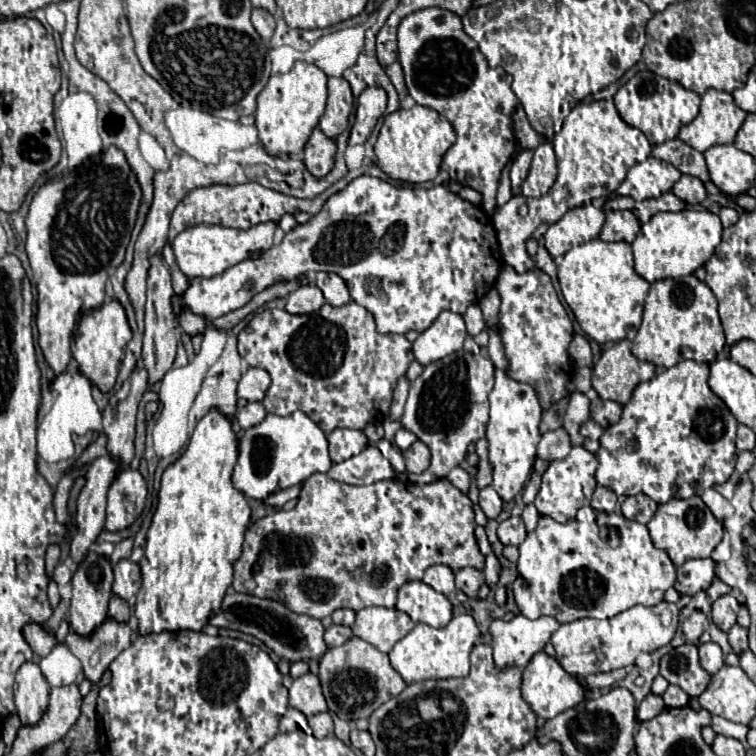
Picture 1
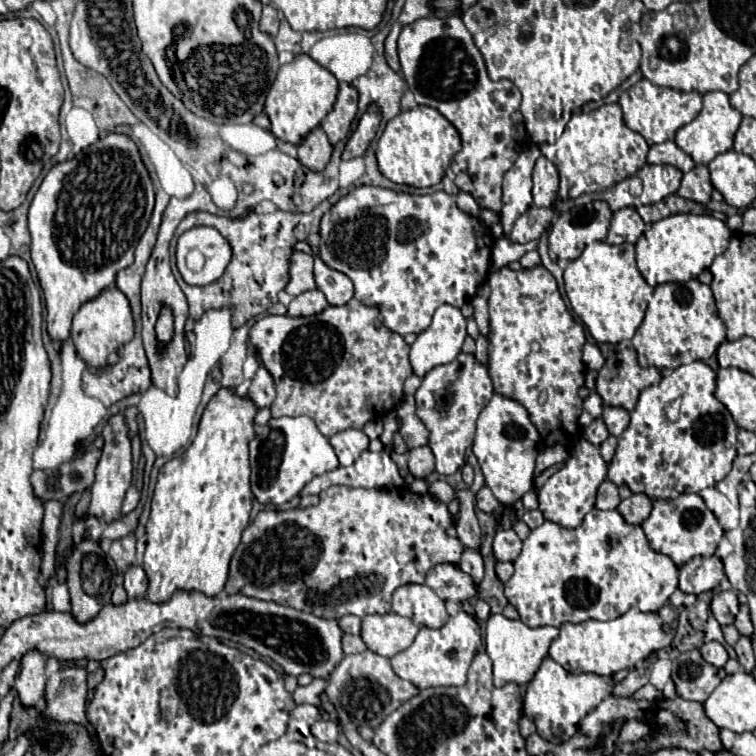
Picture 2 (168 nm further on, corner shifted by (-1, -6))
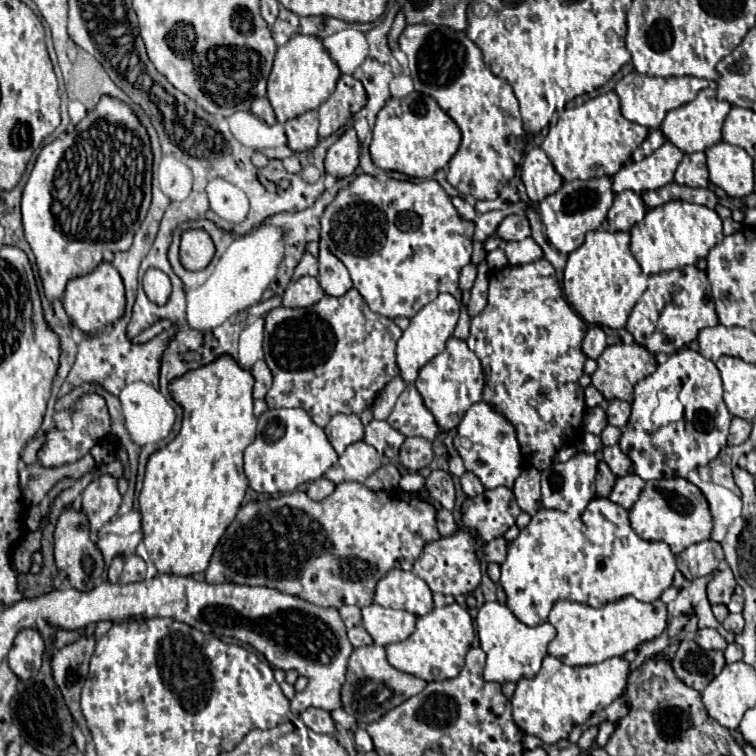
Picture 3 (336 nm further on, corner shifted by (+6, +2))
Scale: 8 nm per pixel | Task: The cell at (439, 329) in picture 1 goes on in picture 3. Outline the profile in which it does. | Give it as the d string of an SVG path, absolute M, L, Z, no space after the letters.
M444 292L444 294L438 294L420 312L416 312L416 316L410 318L410 326L404 330L404 334L396 346L396 364L400 368L400 376L404 382L414 382L418 378L420 368L428 360L432 360L434 356L444 352L446 340L452 336L452 332L456 328L458 314L460 314L460 304L454 300L452 294Z

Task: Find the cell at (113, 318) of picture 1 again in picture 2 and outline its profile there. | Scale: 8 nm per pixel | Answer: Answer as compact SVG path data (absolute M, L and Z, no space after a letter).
M109 288L101 292L101 296L97 296L95 300L85 302L79 308L79 312L73 316L71 338L79 358L85 360L87 366L93 366L93 368L107 366L107 356L111 352L117 352L129 340L133 340L133 318L131 318L131 308L129 308L129 302L125 300L125 294L119 292L117 288Z

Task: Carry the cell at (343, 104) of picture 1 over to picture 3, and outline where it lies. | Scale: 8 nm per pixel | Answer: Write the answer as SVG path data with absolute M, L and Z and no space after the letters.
M342 74L334 94L318 108L320 114L320 128L318 136L326 138L342 128L352 114L356 114L366 104L366 90L360 80L354 76Z

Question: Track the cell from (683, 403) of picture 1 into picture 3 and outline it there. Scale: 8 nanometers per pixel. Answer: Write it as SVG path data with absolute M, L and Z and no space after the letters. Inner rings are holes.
M684 348L674 352L654 374L636 384L632 414L628 424L622 428L620 448L632 458L632 470L644 480L686 478L690 470L706 466L726 446L730 420L732 416L722 400L722 380L718 368L700 352ZM662 390L678 394L682 400L680 420L670 424L664 424L664 420L652 420L652 414L660 404L658 392Z

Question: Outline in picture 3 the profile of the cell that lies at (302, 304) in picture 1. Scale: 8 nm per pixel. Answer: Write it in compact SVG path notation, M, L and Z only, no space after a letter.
M302 276L286 288L286 292L282 296L282 306L286 306L286 308L308 308L308 306L316 304L324 294L326 292L322 290L322 286L318 284L316 278Z

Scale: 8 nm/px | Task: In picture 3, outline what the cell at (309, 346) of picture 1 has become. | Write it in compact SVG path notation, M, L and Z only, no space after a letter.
M350 288L340 298L324 296L314 306L302 310L280 306L264 318L264 360L274 376L274 384L266 394L268 408L304 408L324 428L334 414L362 414L362 410L374 404L376 394L400 374L394 348L402 330L390 318L374 314L356 288Z

